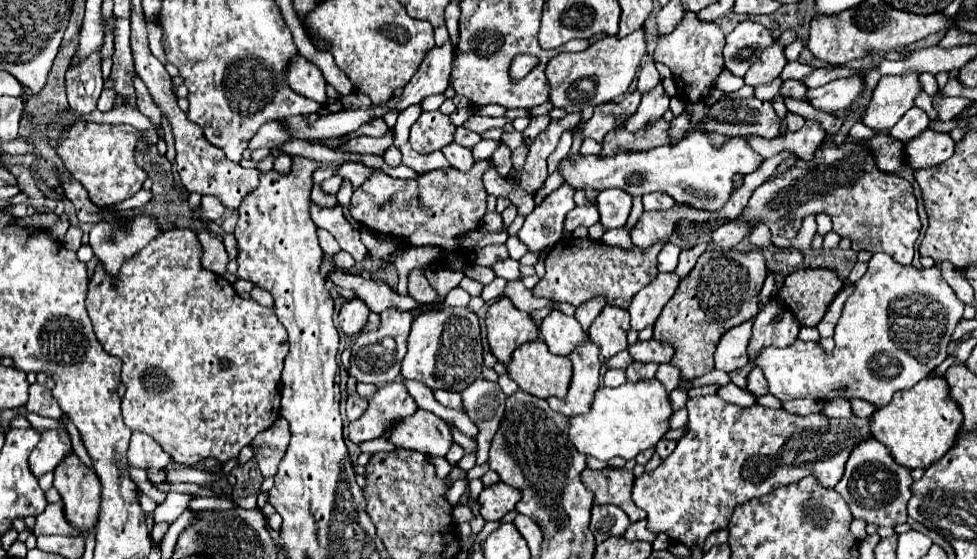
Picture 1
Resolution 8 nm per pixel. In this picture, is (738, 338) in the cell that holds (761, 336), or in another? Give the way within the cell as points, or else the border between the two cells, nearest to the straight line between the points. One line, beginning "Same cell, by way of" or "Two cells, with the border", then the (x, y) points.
Two cells, with the border (729, 374), (736, 371), (736, 369), (745, 367), (749, 363), (747, 348), (752, 338), (753, 320)

